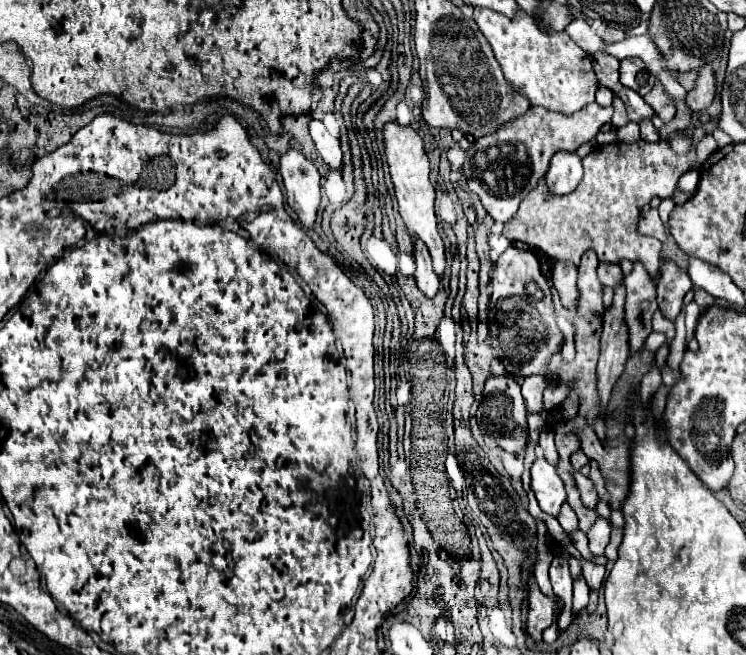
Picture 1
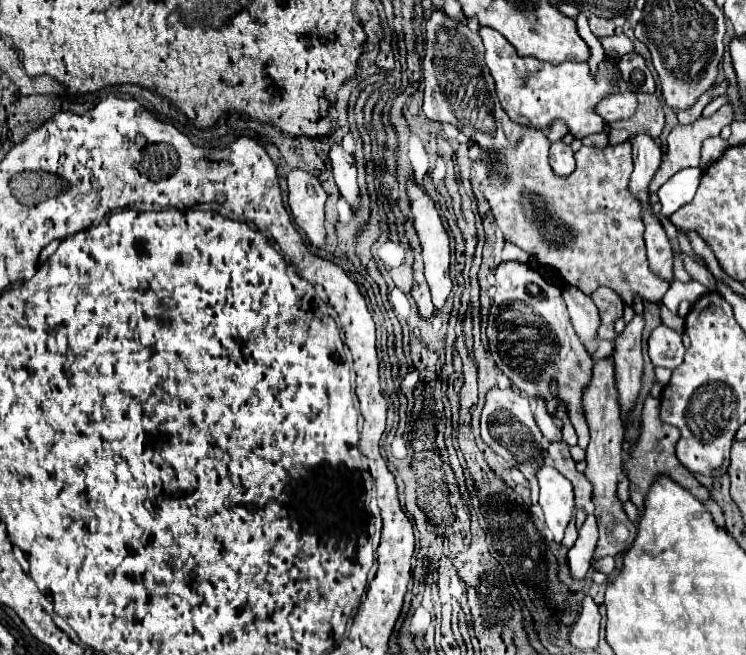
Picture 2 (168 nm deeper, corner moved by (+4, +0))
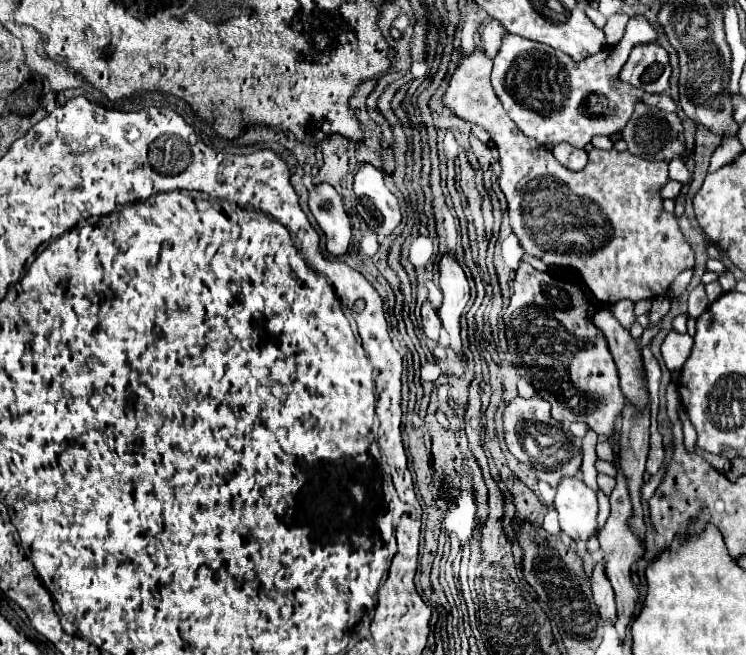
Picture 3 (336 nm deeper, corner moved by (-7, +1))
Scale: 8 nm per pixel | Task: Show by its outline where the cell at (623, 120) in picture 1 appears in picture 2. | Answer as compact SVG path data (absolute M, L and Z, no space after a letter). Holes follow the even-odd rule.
M643 92L636 94L637 114L633 114L633 118L627 118L621 122L611 122L609 128L625 128L631 134L639 134L645 130L651 134L651 138L659 138L659 134L665 126L665 114L659 104L659 98L655 94L643 94Z

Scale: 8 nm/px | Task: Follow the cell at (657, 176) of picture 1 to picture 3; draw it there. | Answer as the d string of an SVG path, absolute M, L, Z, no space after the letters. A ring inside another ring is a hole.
M474 51L474 55L462 59L444 93L444 105L450 107L458 117L478 123L492 133L502 165L498 185L508 201L510 227L518 235L524 251L542 259L546 265L576 269L594 297L604 303L616 303L622 299L636 303L666 295L670 283L682 271L694 267L694 251L686 243L678 227L678 219L664 209L660 197L662 187L670 181L668 163L646 161L628 151L604 151L594 147L588 153L588 163L582 171L568 171L546 147L530 141L530 137L524 137L524 133L516 129L516 123L508 117L508 113L504 113L500 99L490 85L490 71L492 61L484 51Z

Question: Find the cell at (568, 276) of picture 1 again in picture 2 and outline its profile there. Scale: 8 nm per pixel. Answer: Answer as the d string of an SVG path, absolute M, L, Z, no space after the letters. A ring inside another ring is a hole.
M565 286L563 298L565 298L565 304L567 304L567 310L569 310L577 336L583 342L593 342L595 332L599 328L599 314L597 314L597 308L591 302L591 298L581 294L581 290L577 290L575 286Z

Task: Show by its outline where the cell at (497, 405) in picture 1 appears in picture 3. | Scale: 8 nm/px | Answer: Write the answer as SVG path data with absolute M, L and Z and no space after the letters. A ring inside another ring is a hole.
M542 397L512 399L504 411L504 437L510 453L518 461L532 467L538 473L540 481L558 487L558 483L564 477L574 477L578 473L582 465L582 449L576 449L572 445L572 433L562 425L558 425L552 419L552 415L548 421L548 413L550 413L550 405Z

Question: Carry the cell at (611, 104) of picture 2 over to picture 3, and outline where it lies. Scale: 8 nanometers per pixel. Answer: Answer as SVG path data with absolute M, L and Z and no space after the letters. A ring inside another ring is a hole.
M660 93L660 95L646 95L644 99L648 105L656 107L656 109L662 109L662 111L668 111L668 113L674 113L678 103L668 95L668 93Z

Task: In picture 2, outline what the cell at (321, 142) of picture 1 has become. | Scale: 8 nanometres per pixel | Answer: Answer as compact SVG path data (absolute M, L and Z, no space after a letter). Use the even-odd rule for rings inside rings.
M333 144L329 150L329 160L333 166L333 176L341 196L347 200L351 208L357 208L359 186L357 186L357 170L353 164L353 156L345 152L339 144Z

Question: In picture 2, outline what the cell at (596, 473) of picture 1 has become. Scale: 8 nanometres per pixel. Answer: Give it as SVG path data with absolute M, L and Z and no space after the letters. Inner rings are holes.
M501 262L495 270L495 278L497 292L487 318L489 350L495 364L519 390L527 392L527 396L543 396L549 412L557 406L557 400L549 394L549 380L557 378L559 400L567 404L569 418L577 430L577 444L585 450L589 442L589 428L581 410L581 392L591 378L593 362L569 322L561 288L547 284L537 270L523 262Z

